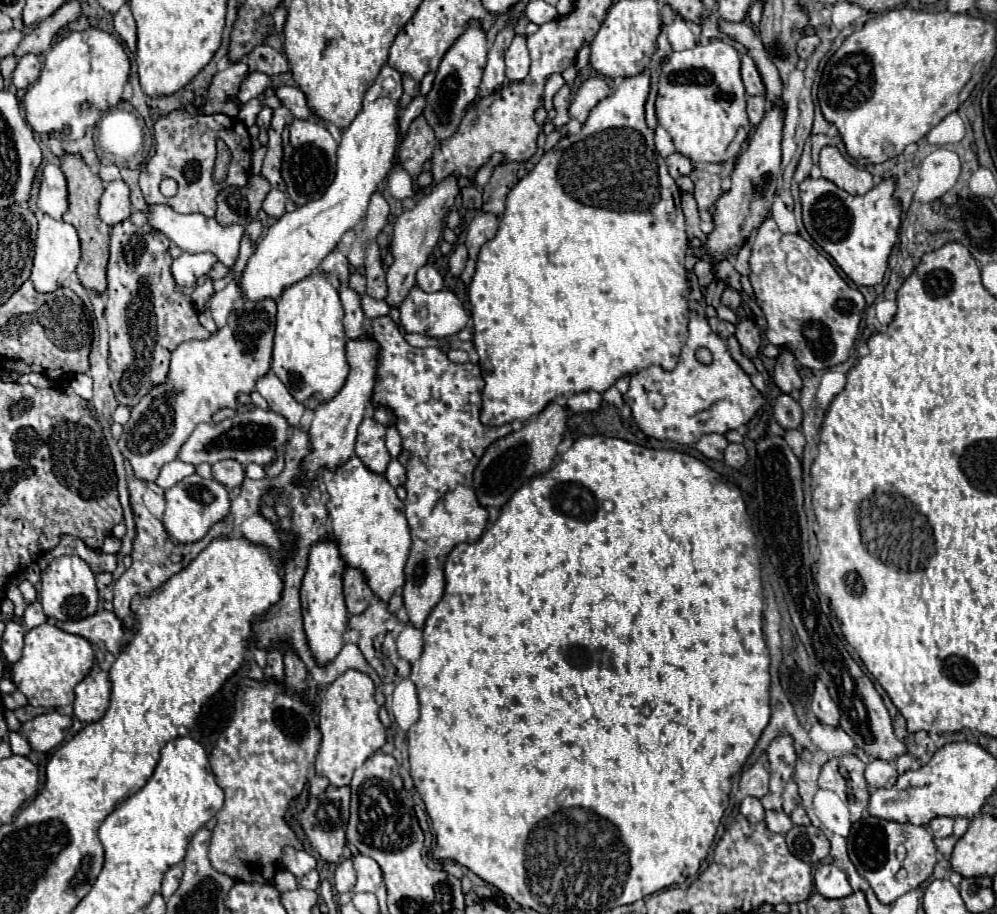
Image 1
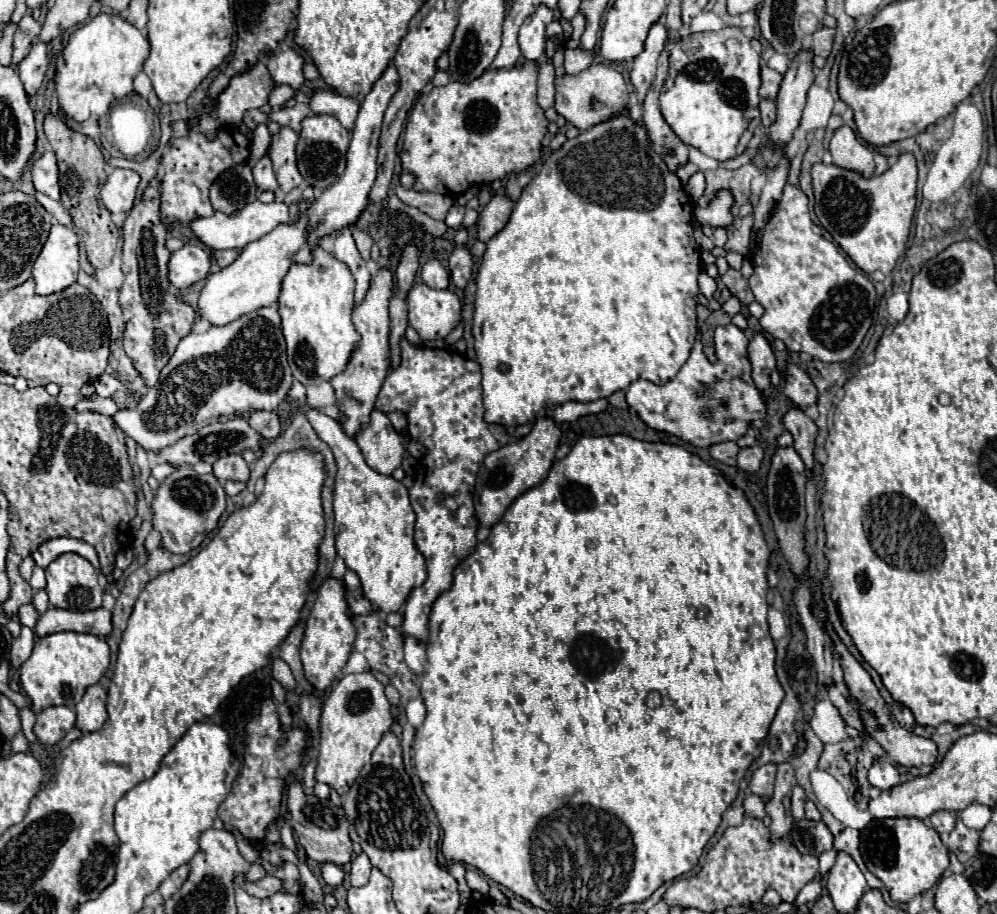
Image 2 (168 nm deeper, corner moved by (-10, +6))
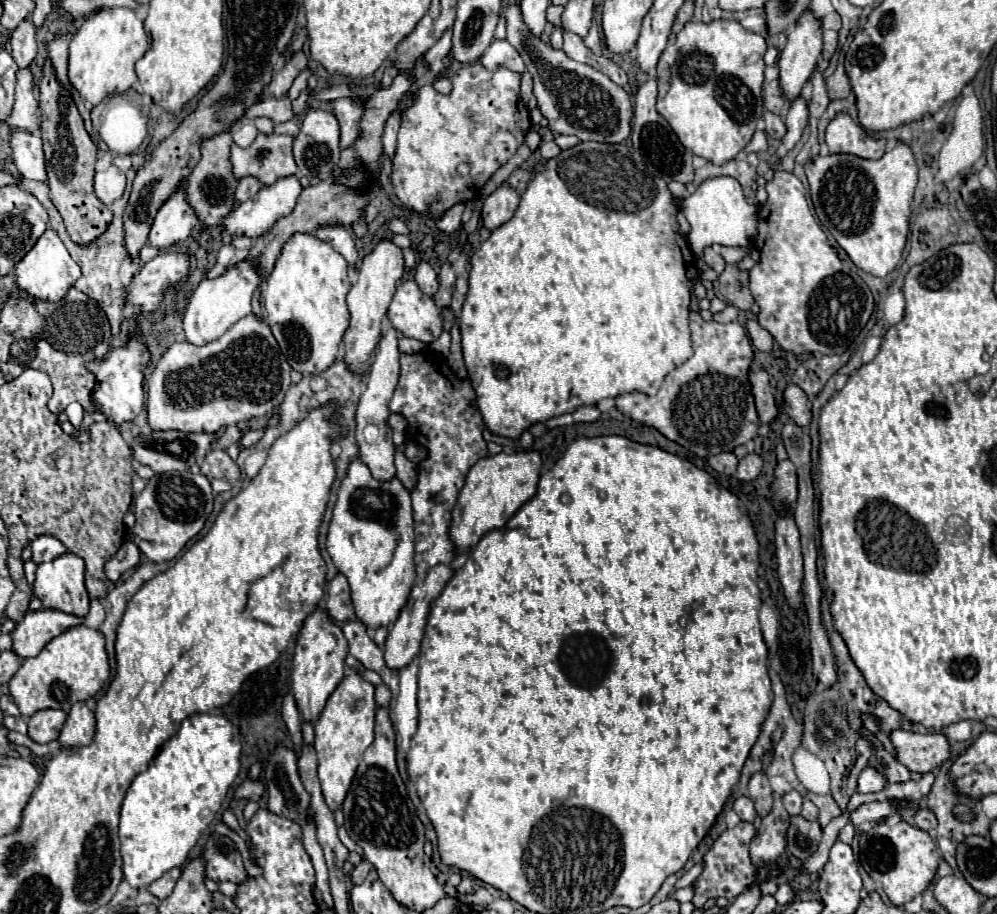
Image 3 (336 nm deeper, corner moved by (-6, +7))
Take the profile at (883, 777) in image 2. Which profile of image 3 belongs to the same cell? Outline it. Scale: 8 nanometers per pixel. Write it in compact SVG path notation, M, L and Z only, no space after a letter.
M864 768L858 778L858 792L880 792L886 786L886 778L876 768Z

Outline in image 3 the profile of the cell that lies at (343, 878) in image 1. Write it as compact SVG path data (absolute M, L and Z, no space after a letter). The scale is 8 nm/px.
M362 860L358 866L354 866L354 870L352 870L352 874L350 874L352 884L362 884L362 882L366 880L368 872L370 872L370 864L368 864L366 860Z

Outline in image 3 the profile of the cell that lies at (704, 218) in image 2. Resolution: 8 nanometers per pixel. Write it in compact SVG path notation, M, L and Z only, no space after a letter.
M720 176L720 178L710 178L704 180L694 194L690 194L682 202L682 212L686 220L690 222L690 234L688 234L688 244L694 254L702 254L706 246L712 244L722 244L722 246L750 246L756 228L758 228L758 216L756 216L756 206L748 204L738 180L732 180L730 176Z

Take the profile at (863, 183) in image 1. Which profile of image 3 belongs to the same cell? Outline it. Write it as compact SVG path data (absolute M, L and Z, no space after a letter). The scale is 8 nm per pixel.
M838 114L826 128L826 144L832 154L852 154L866 160L884 156L884 140L874 140L848 114Z

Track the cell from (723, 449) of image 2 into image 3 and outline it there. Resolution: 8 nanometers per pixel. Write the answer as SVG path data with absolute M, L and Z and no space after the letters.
M720 452L716 456L708 458L708 464L720 472L720 474L728 474L734 476L736 474L736 466L738 466L738 458L734 456L734 452Z

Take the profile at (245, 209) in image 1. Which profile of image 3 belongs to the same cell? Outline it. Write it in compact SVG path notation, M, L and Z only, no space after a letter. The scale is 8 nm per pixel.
M220 132L216 136L212 136L212 138L200 140L202 160L196 164L196 168L192 170L192 174L188 178L188 202L194 206L198 218L202 218L202 222L206 226L216 226L218 220L222 216L226 216L236 204L234 192L236 192L240 180L234 176L232 164L228 160L230 146L232 146L230 132Z

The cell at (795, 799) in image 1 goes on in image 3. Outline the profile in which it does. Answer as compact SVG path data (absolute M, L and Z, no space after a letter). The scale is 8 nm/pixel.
M790 790L788 794L784 794L784 796L782 796L782 802L784 802L784 808L786 808L790 814L800 814L802 796L800 796L796 790Z

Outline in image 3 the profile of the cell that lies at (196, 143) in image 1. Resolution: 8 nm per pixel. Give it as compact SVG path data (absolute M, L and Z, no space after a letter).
M184 180L158 210L148 238L152 246L168 248L176 242L184 242L192 234L192 230L200 226L200 218L196 216L196 210L188 204L186 192L188 182Z

